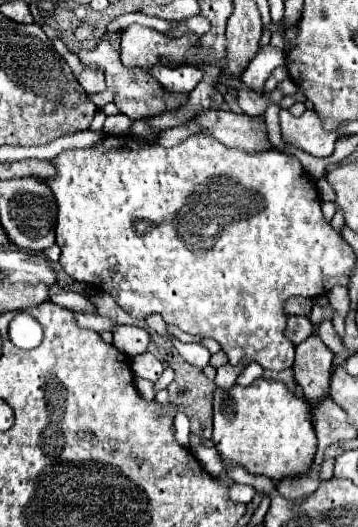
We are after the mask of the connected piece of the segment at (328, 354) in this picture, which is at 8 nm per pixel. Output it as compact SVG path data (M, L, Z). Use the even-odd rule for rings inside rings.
M312 333L304 343L296 345L294 379L304 389L310 405L318 403L330 389L334 353L322 343L318 333Z

